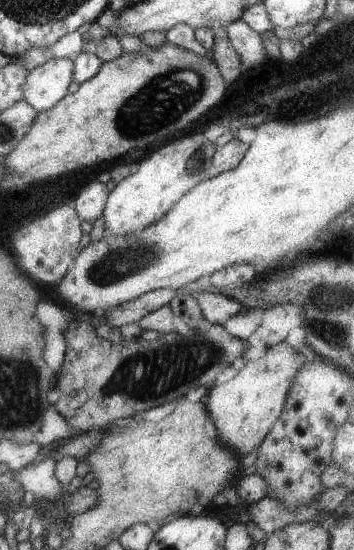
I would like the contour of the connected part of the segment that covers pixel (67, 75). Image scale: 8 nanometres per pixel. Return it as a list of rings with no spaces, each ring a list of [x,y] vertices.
[[[51,58],[29,72],[23,100],[38,112],[47,111],[68,94],[72,81],[73,60]]]

